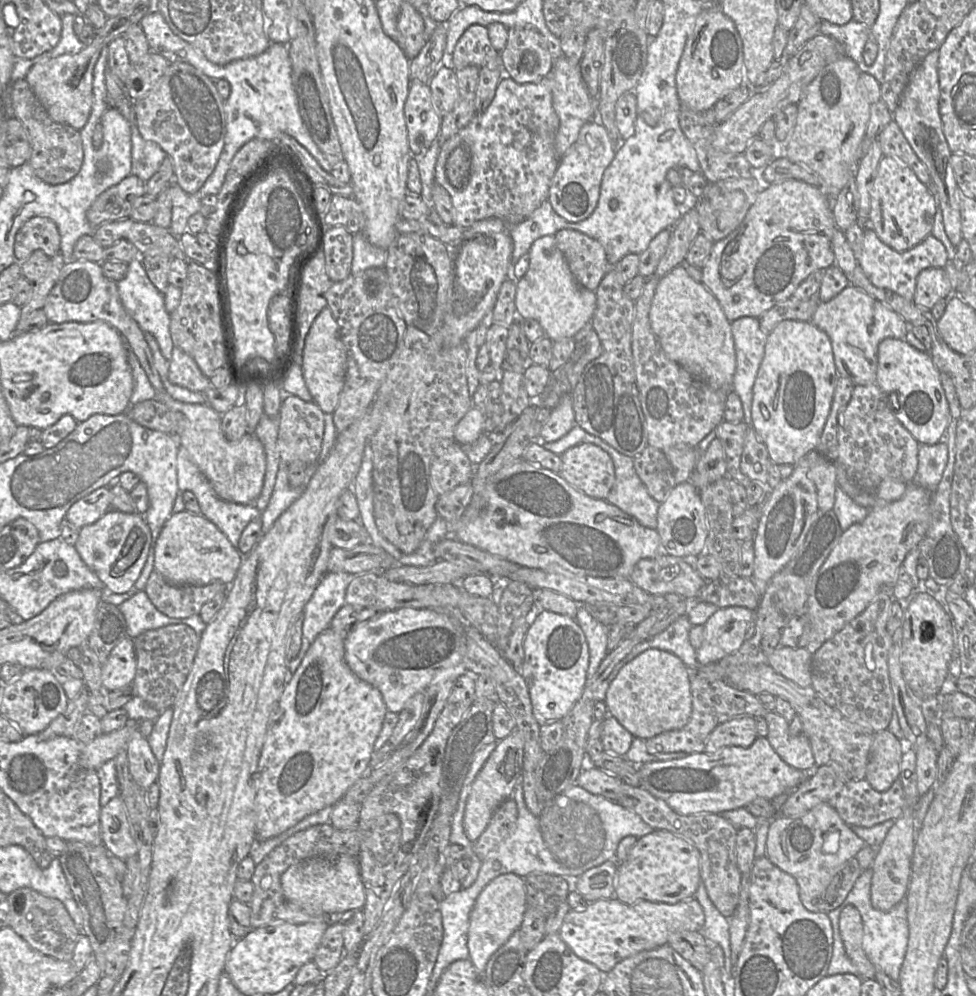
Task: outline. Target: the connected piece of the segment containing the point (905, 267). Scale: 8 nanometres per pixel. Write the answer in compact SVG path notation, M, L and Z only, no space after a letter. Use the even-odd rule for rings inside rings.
M863 229L863 233L863 250L857 258L859 266L874 286L892 291L907 300L913 300L917 276L922 270L945 268L948 262L944 244L931 234L913 248L898 252L883 243L872 229Z

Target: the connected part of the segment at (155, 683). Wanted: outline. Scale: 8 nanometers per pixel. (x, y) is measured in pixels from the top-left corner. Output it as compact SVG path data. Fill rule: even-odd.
M184 624L149 630L134 639L136 674L132 687L139 696L160 713L172 708L181 691L199 647L200 635Z

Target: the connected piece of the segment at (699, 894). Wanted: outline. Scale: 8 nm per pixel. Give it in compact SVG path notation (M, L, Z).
M703 884L699 885L694 898L701 905L705 915L705 922L700 930L700 933L706 941L712 941L713 943L719 945L723 950L727 963L724 965L722 975L729 977L731 974L728 972L728 965L729 962L732 962L732 960L728 919L724 917L713 905Z

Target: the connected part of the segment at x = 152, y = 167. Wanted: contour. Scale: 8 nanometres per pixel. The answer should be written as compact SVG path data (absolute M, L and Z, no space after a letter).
M136 123L131 129L131 174L147 181L159 169L167 154L155 142L145 140L139 133Z

